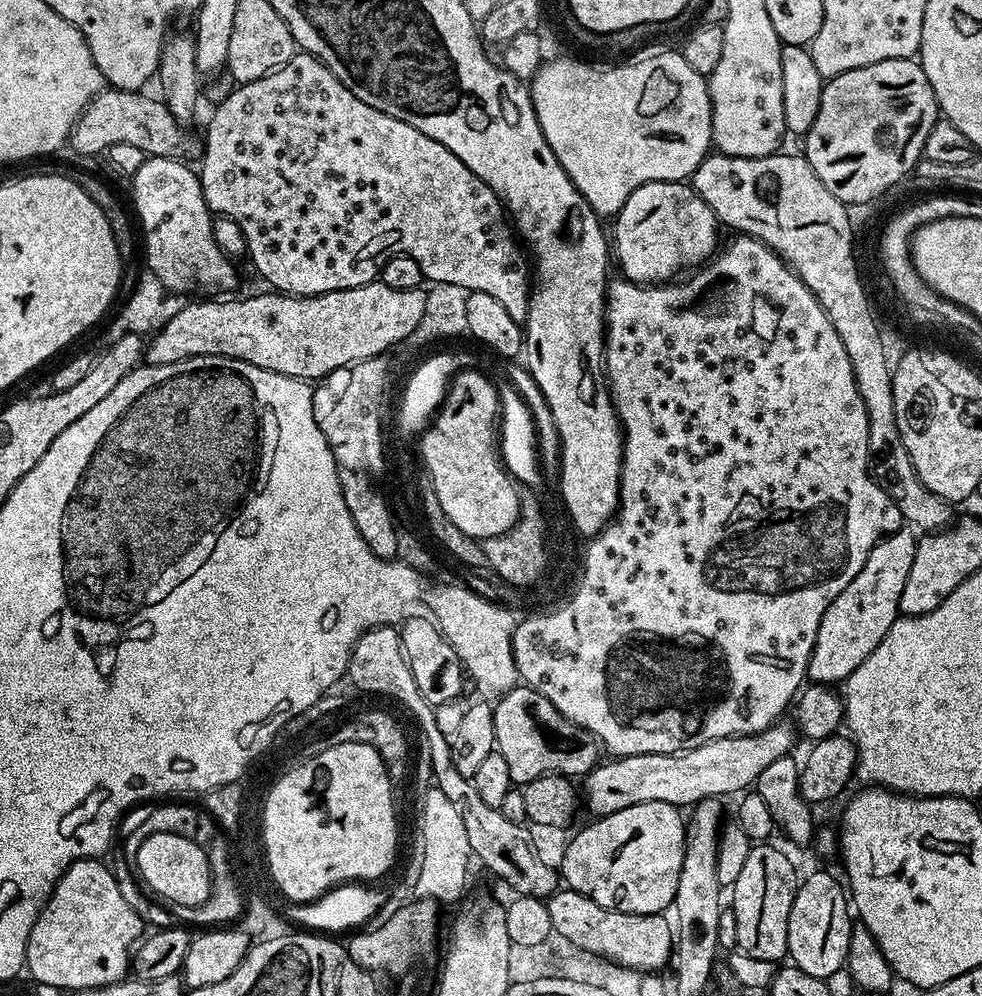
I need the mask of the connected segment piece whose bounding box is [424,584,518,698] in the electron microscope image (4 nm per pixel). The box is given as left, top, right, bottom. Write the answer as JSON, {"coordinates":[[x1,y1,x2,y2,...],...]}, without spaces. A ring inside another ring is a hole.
{"coordinates":[[448,584,440,589,432,588,425,594,424,600,433,612,428,611,439,625,441,634,457,652,463,671,476,679,476,688,484,695,481,697,499,698,517,687,518,673,512,653,512,631,518,623,517,617,491,604,486,597,468,588,459,588,456,584]]}

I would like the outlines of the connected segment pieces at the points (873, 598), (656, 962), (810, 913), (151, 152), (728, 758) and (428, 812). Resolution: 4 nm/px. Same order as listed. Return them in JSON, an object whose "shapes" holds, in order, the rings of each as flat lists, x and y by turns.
{"shapes":[[[902,526,897,532,891,532,872,547,862,570,854,574,854,582,850,582,850,586,846,586,846,590,842,590,842,594,838,594,838,598,834,598,834,602,826,606,826,614,822,614,818,636,814,638,814,650,810,654,808,663,807,679,809,681,825,686,839,685,847,680,850,674,854,674,854,670,858,670,858,666,862,666,862,662,870,658,874,646,878,646,878,642,886,638,886,630,890,630,890,626,901,615,900,595,902,586,906,586,910,566,914,566,917,543,917,533,911,527]],[[564,886,552,893,546,900,550,910,550,926,557,937,561,936,568,944,573,944,581,953,592,958,603,958,605,961,626,968,632,968,641,974,652,974,663,964,669,963,674,952,674,928,667,915,657,914,647,916,646,914,630,914,629,912,615,912,613,908,598,906,590,898,578,894,570,887]],[[812,872,805,880,803,877,796,889,794,906,790,906,788,956,791,963,814,978,827,980,830,974,845,967,853,927,850,900,841,881,839,884,828,872]],[[105,90,97,94,84,108,84,112,72,127,70,148,80,156,96,156,107,153,110,146,117,142,127,142,138,146,145,157,170,156,173,158,188,158,192,151,197,151,198,140,188,133,189,129,180,124,170,114,163,99,144,96,143,91,122,92]],[[777,722,766,730,755,732,749,736,727,736,714,738,710,742,702,742,702,746,686,748,683,752,670,754,634,754,621,756,601,762,583,777,582,804,588,807,589,817,609,816,618,810,626,810,626,806,638,806,642,802,666,802,677,806,691,806,709,798,725,798,731,792,740,792,743,788,751,789,756,783,758,774,770,766,770,762,778,762,778,758,789,755,793,750,792,743,798,740,798,732,791,723]],[[435,786,429,787,429,792,420,804,418,839,423,845,423,867,415,895,421,900,435,900,441,905,455,905,465,895,464,887,468,884,468,860,471,861,473,855,457,807]]]}

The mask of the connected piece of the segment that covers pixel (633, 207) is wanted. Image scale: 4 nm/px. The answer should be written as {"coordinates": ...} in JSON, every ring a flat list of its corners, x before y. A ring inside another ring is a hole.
{"coordinates":[[655,180,649,184,638,186,638,190,634,190,634,194,630,194,630,198,626,198,626,202,622,206,622,210,616,213,614,223,616,223,616,240,614,236,614,256,615,259,616,256,620,259,620,268,624,271,621,273,623,273,623,275,634,284,659,284,661,282,668,282,671,281,677,274,683,273,685,270,692,270,697,266,703,265,705,262,711,260,714,253,717,251,718,243,716,244,716,239,719,238,721,232,721,229,718,227,718,221,716,215,714,214,714,210,710,210,710,206,706,206,706,202,694,191,694,189,692,189,691,186,687,183,677,182,674,180]]}

